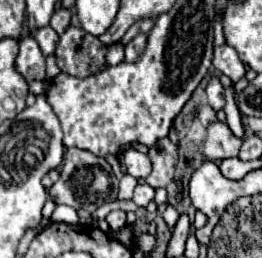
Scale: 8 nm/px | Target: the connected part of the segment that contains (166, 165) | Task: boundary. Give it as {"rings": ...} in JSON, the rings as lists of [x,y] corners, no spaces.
{"rings":[[[162,137],[148,149],[148,157],[152,161],[152,173],[146,177],[146,183],[154,189],[166,187],[174,179],[174,167],[178,161],[176,145],[168,137]]]}

